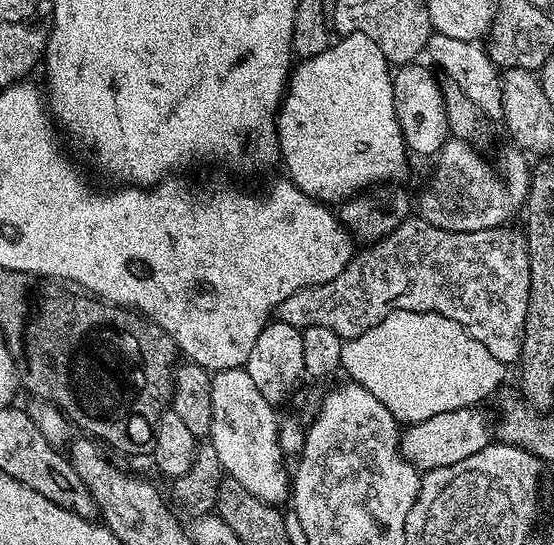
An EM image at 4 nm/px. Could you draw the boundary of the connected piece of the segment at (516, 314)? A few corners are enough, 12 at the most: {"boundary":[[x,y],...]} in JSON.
{"boundary":[[408,217],[277,319],[346,341],[395,311],[518,364],[526,236]]}

